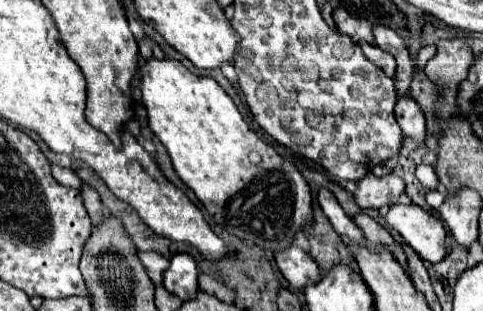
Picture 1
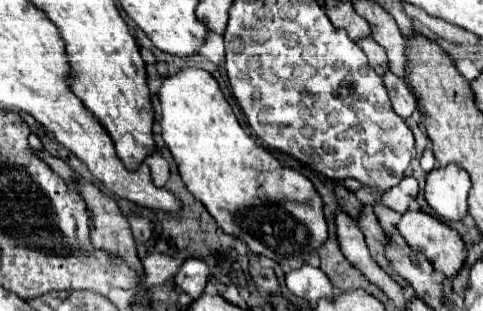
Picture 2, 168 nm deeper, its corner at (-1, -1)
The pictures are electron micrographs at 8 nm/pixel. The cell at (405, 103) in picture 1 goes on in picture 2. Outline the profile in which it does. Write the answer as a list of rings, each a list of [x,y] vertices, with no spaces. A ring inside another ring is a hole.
[[[386,70],[386,74],[382,76],[384,80],[384,86],[388,90],[388,96],[392,100],[392,106],[394,106],[394,112],[402,118],[410,118],[412,112],[416,110],[416,98],[414,94],[408,90],[408,86],[404,84],[404,80],[396,74],[392,74],[390,70]]]

